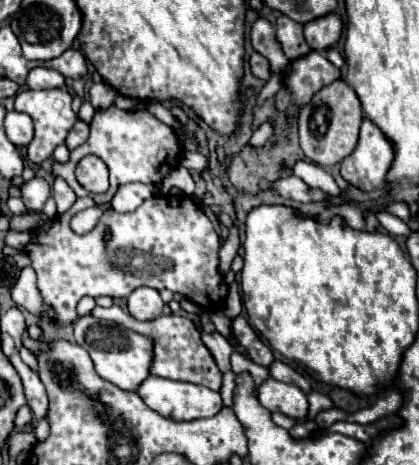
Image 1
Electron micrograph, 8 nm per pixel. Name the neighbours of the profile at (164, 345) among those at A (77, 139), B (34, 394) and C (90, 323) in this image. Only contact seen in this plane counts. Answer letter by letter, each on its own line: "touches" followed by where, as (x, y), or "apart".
A: apart
B: apart
C: touches (131, 330)

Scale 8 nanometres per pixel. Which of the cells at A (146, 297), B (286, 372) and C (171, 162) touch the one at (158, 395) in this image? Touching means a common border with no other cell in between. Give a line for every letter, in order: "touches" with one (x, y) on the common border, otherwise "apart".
A: apart
B: apart
C: apart

